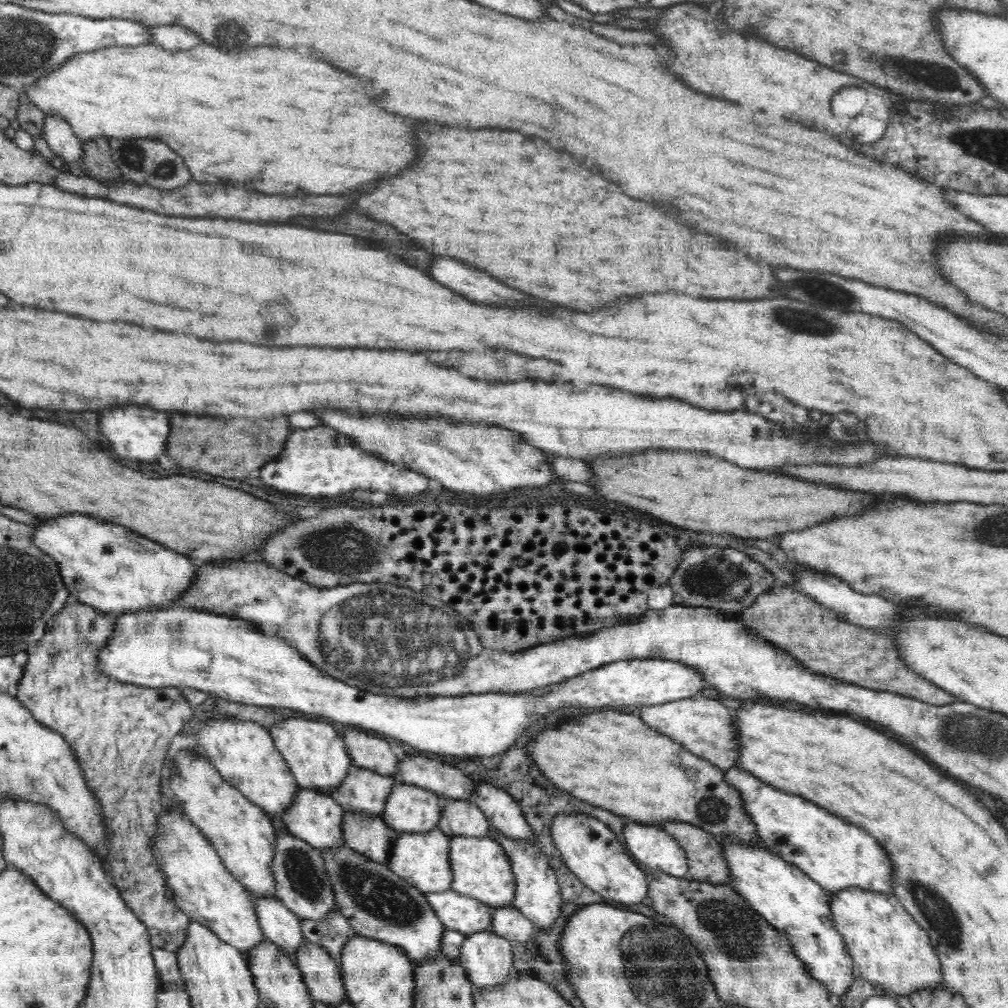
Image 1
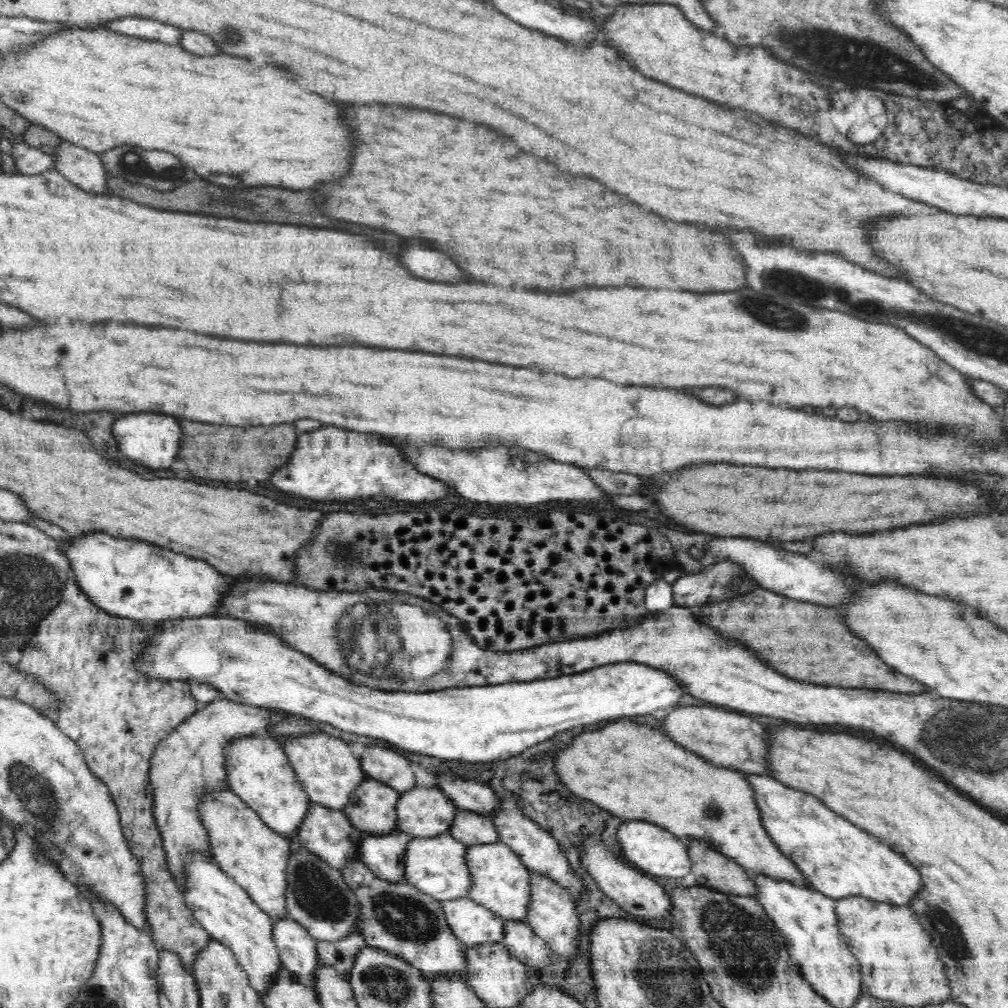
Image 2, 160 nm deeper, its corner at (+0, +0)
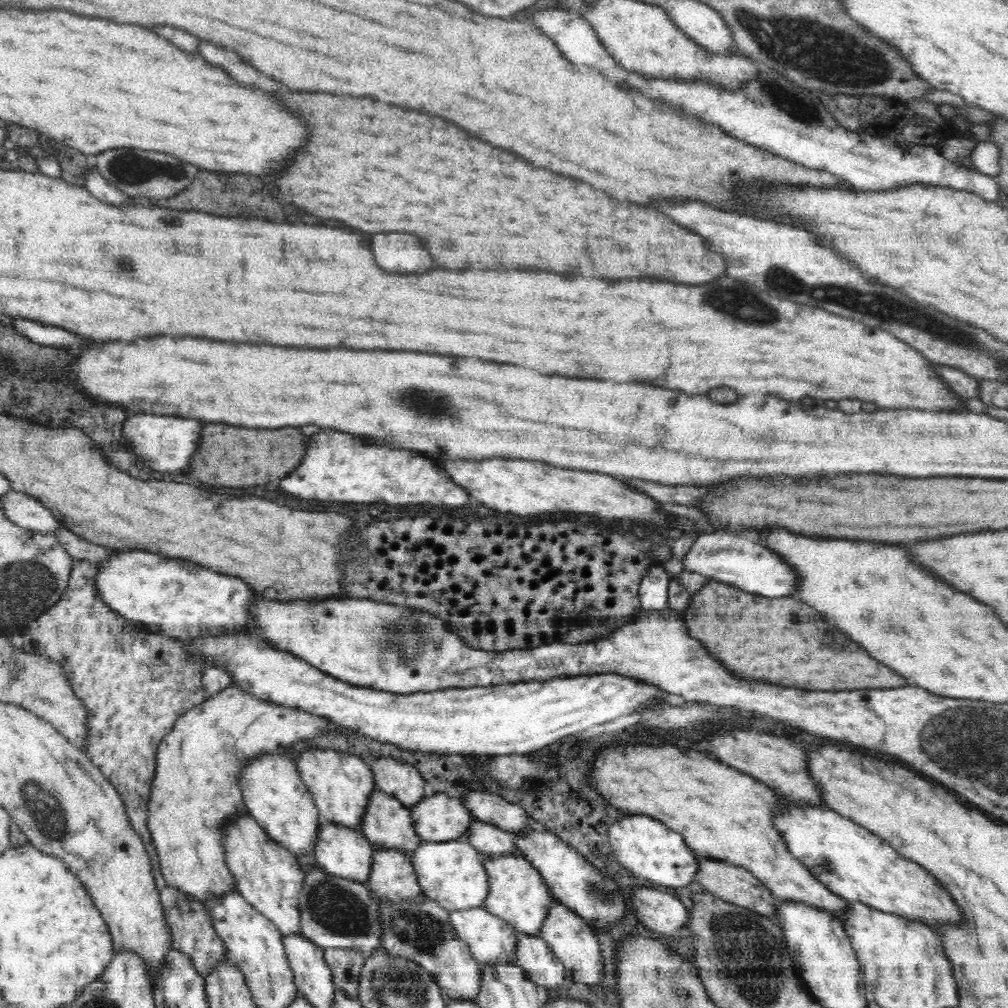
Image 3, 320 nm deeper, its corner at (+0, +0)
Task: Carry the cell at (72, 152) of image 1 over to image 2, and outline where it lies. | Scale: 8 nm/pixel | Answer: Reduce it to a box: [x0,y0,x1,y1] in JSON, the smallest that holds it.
[54,139,108,195]

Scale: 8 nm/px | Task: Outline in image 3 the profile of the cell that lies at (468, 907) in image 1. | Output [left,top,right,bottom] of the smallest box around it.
[449,907,518,966]

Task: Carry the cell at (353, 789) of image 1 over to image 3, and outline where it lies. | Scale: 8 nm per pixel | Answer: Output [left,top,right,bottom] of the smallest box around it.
[360,790,422,856]

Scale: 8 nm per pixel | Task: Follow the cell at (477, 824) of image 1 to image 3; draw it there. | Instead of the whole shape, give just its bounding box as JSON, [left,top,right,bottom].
[467,820,517,856]

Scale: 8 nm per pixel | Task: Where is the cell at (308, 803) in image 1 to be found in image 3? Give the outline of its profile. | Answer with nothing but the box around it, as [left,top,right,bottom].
[314,822,373,882]

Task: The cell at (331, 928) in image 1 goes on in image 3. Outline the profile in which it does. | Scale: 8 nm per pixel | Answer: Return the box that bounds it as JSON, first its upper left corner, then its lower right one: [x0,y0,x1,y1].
[324,949,366,1000]

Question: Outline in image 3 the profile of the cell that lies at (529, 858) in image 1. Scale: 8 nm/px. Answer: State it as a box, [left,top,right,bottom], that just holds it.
[540,900,604,986]

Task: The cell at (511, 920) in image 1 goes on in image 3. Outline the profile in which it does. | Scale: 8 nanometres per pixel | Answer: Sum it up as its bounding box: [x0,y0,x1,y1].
[516,934,568,989]

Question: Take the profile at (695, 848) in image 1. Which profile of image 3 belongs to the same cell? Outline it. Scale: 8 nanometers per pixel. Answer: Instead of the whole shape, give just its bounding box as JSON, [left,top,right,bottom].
[695,857,776,920]

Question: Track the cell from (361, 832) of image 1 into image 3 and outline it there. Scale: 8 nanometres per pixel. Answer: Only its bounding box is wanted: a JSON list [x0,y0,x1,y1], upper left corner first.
[367,848,423,903]

